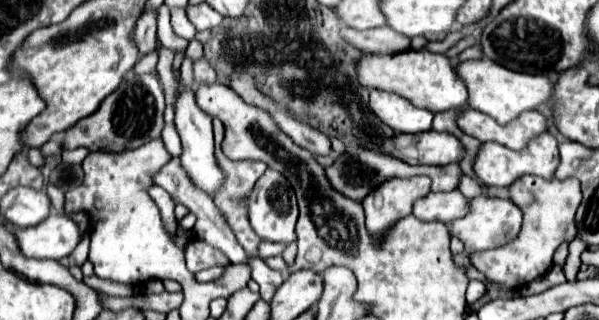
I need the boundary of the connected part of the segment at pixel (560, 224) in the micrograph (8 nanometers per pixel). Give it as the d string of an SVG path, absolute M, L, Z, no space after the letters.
M524 176L520 184L512 184L510 200L524 212L524 228L520 236L504 248L496 248L492 252L474 252L472 264L476 264L476 268L492 282L504 286L524 286L552 266L552 256L564 240L572 240L576 236L574 214L582 200L582 192L576 178L562 182L558 178L544 180L538 176Z

